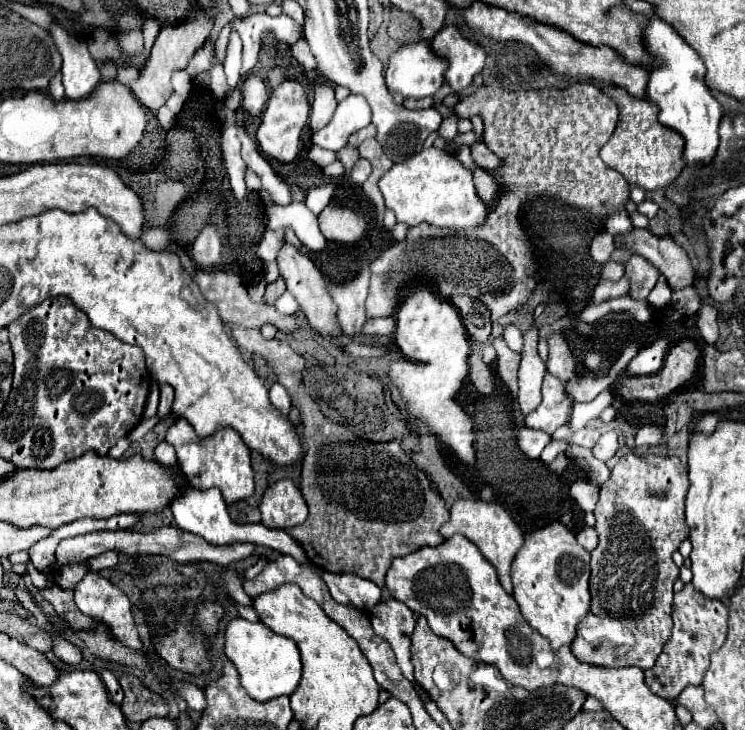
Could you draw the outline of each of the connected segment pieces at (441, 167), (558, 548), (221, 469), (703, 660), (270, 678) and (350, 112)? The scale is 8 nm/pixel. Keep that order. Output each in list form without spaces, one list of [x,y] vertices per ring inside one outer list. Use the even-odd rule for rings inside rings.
[[[436,147],[422,149],[414,157],[392,165],[392,169],[380,177],[378,187],[384,195],[386,207],[392,209],[396,219],[408,227],[426,221],[436,227],[464,229],[482,225],[488,217],[488,209],[474,189],[470,171],[456,157]]]
[[[562,523],[546,525],[526,535],[522,549],[512,561],[514,597],[524,619],[550,641],[552,649],[570,645],[576,625],[590,611],[590,551],[578,545],[574,533]]]
[[[178,419],[166,435],[166,441],[176,449],[180,471],[198,489],[218,487],[228,505],[248,499],[254,493],[254,471],[250,465],[250,449],[242,443],[240,435],[232,429],[220,429],[214,435],[200,439],[186,419]]]
[[[692,583],[684,585],[684,589],[676,593],[672,609],[674,609],[672,635],[666,641],[656,665],[644,671],[646,685],[668,701],[674,701],[684,691],[686,685],[702,683],[702,677],[710,665],[710,653],[716,651],[716,645],[720,649],[726,641],[729,615],[727,605],[718,599],[706,599],[706,595],[702,595]]]
[[[232,619],[226,629],[226,657],[236,665],[242,687],[256,699],[268,701],[282,695],[292,695],[302,677],[300,651],[294,641],[274,633],[264,623]]]
[[[348,95],[342,103],[338,103],[330,123],[312,133],[312,143],[322,149],[338,151],[348,143],[348,137],[354,131],[370,125],[370,117],[370,105],[362,95]]]

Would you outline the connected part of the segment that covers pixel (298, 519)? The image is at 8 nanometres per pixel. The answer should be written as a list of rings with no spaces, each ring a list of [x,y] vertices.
[[[280,479],[270,485],[260,503],[262,523],[266,527],[294,527],[306,521],[308,505],[292,479]]]

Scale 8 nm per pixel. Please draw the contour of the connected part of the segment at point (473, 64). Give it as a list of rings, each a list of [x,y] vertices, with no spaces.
[[[444,25],[434,35],[432,47],[440,57],[448,61],[444,79],[454,93],[462,93],[472,83],[472,77],[484,67],[484,49],[466,39],[456,25]]]

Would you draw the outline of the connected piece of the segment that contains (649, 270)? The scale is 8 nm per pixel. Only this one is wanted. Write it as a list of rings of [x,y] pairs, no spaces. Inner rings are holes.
[[[632,255],[632,259],[626,263],[626,275],[632,281],[628,295],[634,299],[646,299],[658,283],[660,271],[640,255]]]

